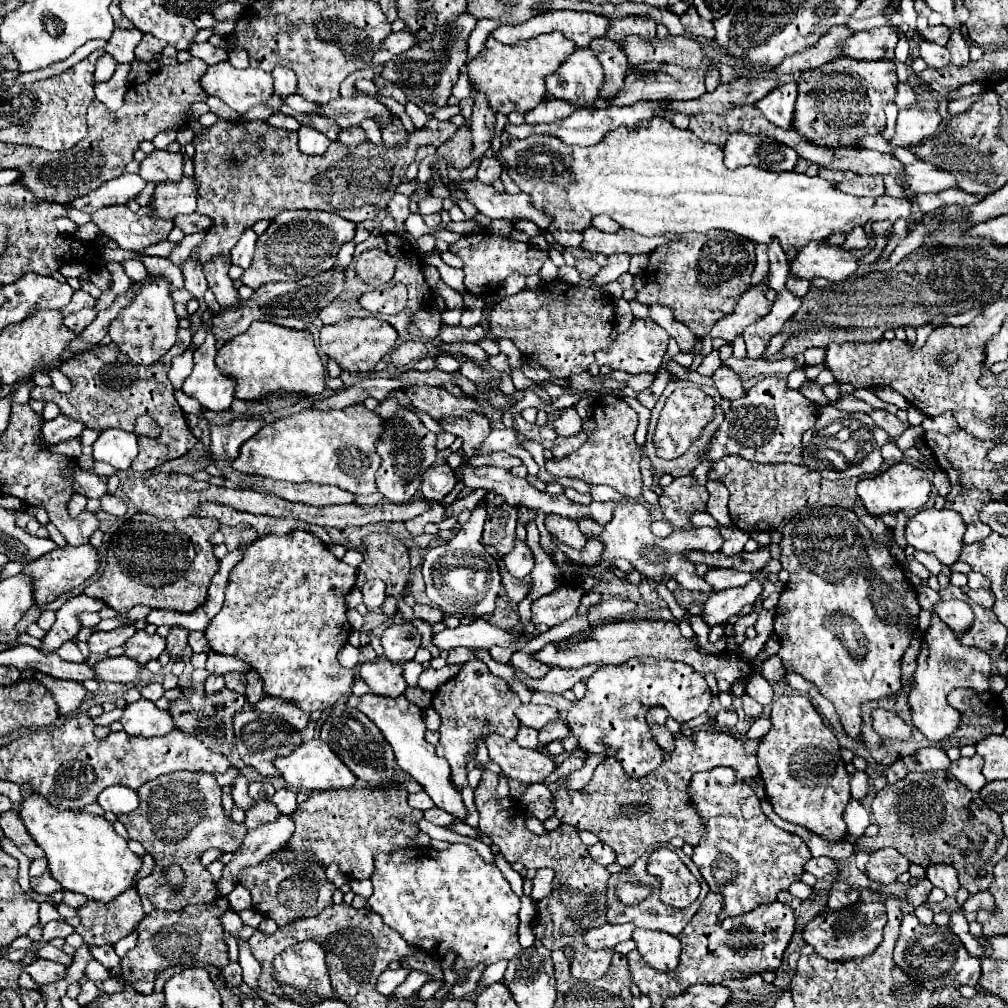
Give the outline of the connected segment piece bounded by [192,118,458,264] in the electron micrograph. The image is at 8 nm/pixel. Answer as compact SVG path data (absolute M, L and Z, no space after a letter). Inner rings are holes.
M218 118L218 122L210 128L204 128L196 134L194 146L196 154L192 158L194 162L194 178L198 182L198 214L210 216L214 220L214 226L206 232L206 238L200 246L194 248L194 254L198 256L200 264L212 260L218 254L230 252L240 234L250 228L258 220L274 220L282 210L324 210L338 214L350 222L364 222L374 220L380 210L388 206L392 200L396 186L402 182L406 168L414 162L416 148L418 146L434 146L440 148L454 132L458 130L456 124L440 122L436 118L430 118L426 128L416 130L414 134L408 134L408 144L404 148L386 148L376 146L370 140L362 142L358 146L342 146L340 142L332 142L328 150L320 156L308 156L302 154L294 142L294 136L298 136L292 130L286 128L274 128L266 120L256 122L228 122ZM228 158L236 158L234 164L228 164Z

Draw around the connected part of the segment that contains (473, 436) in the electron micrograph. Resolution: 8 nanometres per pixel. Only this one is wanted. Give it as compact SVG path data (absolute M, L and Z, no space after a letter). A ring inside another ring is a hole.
M468 414L466 418L444 420L442 428L446 432L452 432L454 436L460 436L466 442L466 450L464 450L466 460L470 460L478 454L482 442L490 434L490 422L482 414Z

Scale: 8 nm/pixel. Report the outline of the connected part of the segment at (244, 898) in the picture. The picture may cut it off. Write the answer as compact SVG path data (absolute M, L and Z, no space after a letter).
M240 884L228 894L228 900L230 900L230 906L232 906L234 912L242 912L242 910L252 908L250 892L248 892L244 886L240 886Z

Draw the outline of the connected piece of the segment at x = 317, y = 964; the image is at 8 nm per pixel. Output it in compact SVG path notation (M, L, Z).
M312 940L290 946L274 960L276 980L280 984L290 984L302 992L314 992L320 998L332 998L332 988L322 952L324 950Z

